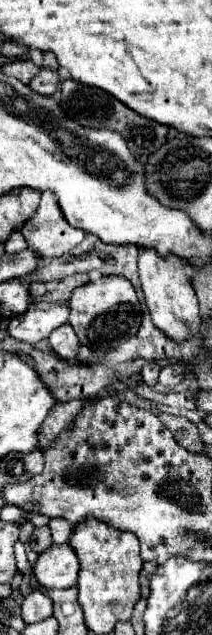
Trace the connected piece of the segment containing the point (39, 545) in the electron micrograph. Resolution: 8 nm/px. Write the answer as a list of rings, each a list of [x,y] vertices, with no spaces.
[[[41,526],[41,528],[35,528],[35,532],[31,534],[31,548],[37,552],[37,554],[41,554],[47,546],[51,546],[53,544],[53,540],[51,540],[51,532],[49,532],[49,526]]]

